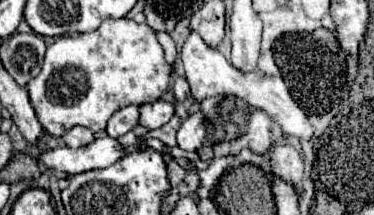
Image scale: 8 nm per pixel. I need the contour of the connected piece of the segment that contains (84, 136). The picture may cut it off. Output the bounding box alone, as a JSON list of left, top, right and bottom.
[63,126,95,148]

